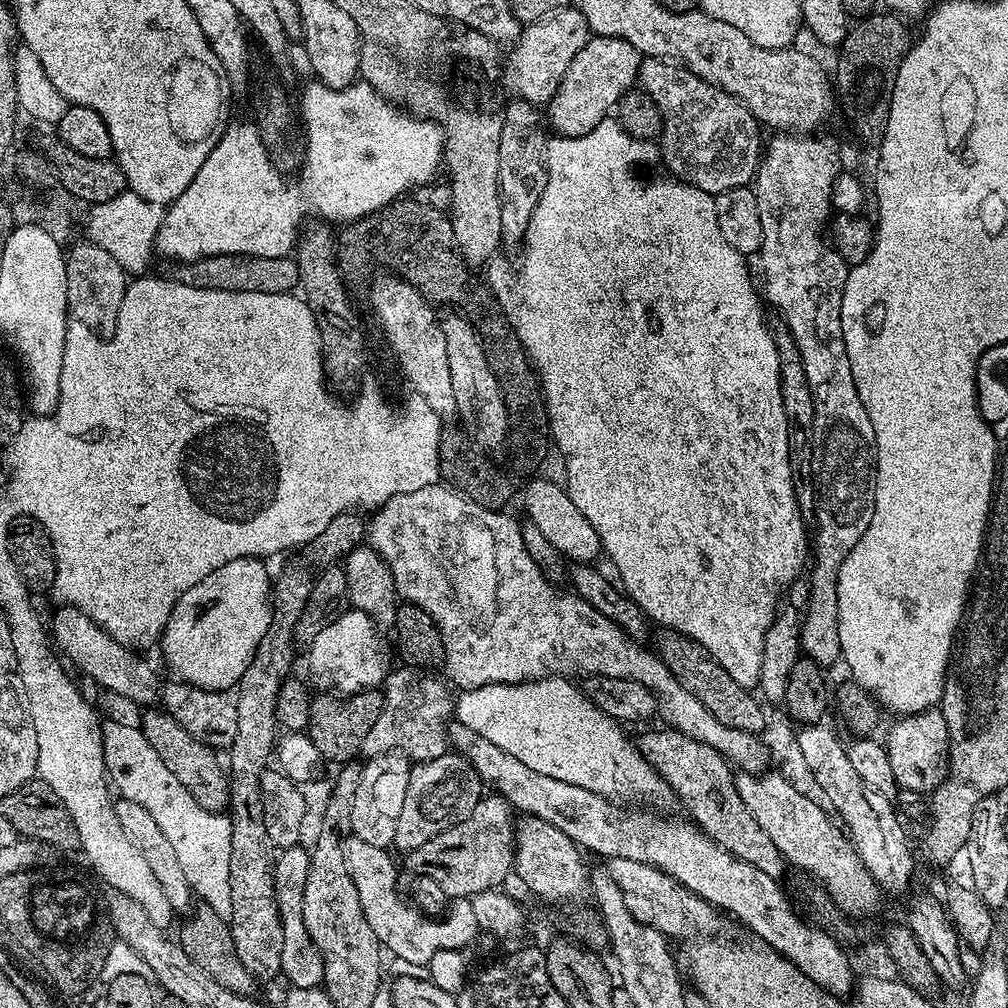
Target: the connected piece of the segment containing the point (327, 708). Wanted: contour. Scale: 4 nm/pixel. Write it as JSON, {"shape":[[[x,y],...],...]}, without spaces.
{"shape":[[[371,688],[351,694],[316,694],[311,697],[311,701],[306,735],[314,742],[314,746],[318,746],[318,754],[322,754],[325,761],[332,763],[333,760],[336,766],[355,761],[361,755],[360,747],[366,734],[373,729],[374,722],[382,711],[383,691]]]}

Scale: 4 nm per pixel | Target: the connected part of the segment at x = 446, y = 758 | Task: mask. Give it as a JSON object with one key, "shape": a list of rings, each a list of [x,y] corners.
{"shape":[[[449,750],[433,761],[413,763],[410,786],[406,786],[406,798],[402,801],[398,827],[394,830],[395,851],[401,854],[413,852],[422,846],[422,842],[430,842],[430,838],[458,826],[458,822],[470,818],[470,810],[478,806],[481,795],[482,781],[479,774],[465,756],[455,751]]]}

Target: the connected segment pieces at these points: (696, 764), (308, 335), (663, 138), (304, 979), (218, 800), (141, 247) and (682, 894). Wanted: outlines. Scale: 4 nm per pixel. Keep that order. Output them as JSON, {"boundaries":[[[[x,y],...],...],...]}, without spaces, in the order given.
{"boundaries":[[[[675,730],[663,731],[657,736],[642,737],[638,740],[638,747],[674,796],[676,792],[677,798],[688,807],[689,814],[693,816],[689,817],[727,852],[750,862],[750,866],[766,874],[779,877],[780,871],[786,868],[784,855],[774,842],[770,842],[770,834],[762,830],[754,814],[746,810],[746,802],[742,802],[736,789],[733,765],[725,760],[721,752],[714,750],[714,746],[706,746],[706,742],[698,742]]],[[[144,274],[139,278],[133,279],[128,285],[126,294],[122,298],[122,306],[118,310],[118,318],[114,327],[111,329],[109,340],[103,340],[103,335],[97,334],[93,329],[87,328],[82,322],[69,319],[68,329],[66,330],[66,342],[64,343],[64,353],[62,354],[62,374],[60,375],[60,397],[58,406],[52,411],[50,416],[33,415],[25,419],[23,426],[18,430],[18,434],[12,440],[8,452],[8,464],[12,467],[12,477],[8,480],[8,496],[12,499],[12,508],[20,516],[29,516],[32,520],[37,520],[46,530],[46,534],[52,543],[54,558],[56,559],[56,573],[54,582],[51,586],[53,593],[57,592],[61,596],[65,605],[79,610],[86,614],[95,622],[97,628],[106,630],[120,644],[125,644],[127,648],[133,650],[145,650],[159,641],[160,635],[164,632],[166,622],[174,610],[177,598],[183,592],[190,590],[206,574],[218,570],[218,566],[226,566],[226,562],[234,562],[234,558],[246,558],[254,556],[257,558],[275,558],[279,548],[289,545],[291,548],[301,546],[302,542],[308,540],[308,537],[318,534],[318,512],[328,512],[328,506],[334,506],[334,498],[338,494],[350,494],[350,484],[352,482],[370,482],[370,476],[374,476],[374,470],[378,468],[378,458],[386,456],[388,452],[396,458],[396,462],[402,462],[402,450],[412,450],[414,446],[439,446],[440,433],[442,431],[442,417],[434,410],[428,410],[426,401],[422,401],[418,395],[410,395],[404,402],[404,406],[399,411],[388,408],[376,392],[367,390],[364,392],[364,398],[356,404],[355,408],[337,407],[328,396],[324,395],[324,389],[320,382],[320,359],[319,349],[317,348],[316,328],[313,327],[312,316],[309,316],[308,309],[304,305],[296,303],[296,300],[289,299],[288,293],[236,293],[234,290],[202,289],[194,286],[184,285],[175,278],[168,280],[159,280],[153,274]]],[[[641,59],[638,84],[646,94],[650,94],[650,98],[654,98],[660,111],[664,126],[658,137],[658,147],[663,167],[668,167],[669,177],[713,194],[746,188],[755,181],[762,155],[762,125],[741,100],[726,94],[726,90],[706,82],[701,76],[696,76],[687,66],[670,60]]],[[[297,846],[293,849],[291,849],[290,854],[277,855],[277,857],[276,857],[276,901],[278,902],[278,910],[280,911],[280,921],[282,922],[282,966],[280,967],[280,970],[281,970],[283,979],[285,979],[285,978],[288,979],[289,981],[287,983],[289,985],[291,985],[291,987],[293,987],[293,988],[318,988],[318,987],[321,987],[321,984],[322,984],[322,981],[324,978],[324,959],[322,958],[322,954],[318,950],[318,946],[314,946],[314,942],[312,941],[312,939],[310,938],[310,934],[306,930],[306,922],[302,918],[302,894],[306,890],[306,874],[310,874],[310,852],[309,852],[309,849],[301,847],[301,846]]],[[[156,710],[145,711],[140,717],[139,729],[143,732],[146,742],[154,746],[158,758],[166,762],[166,770],[170,770],[170,774],[174,774],[174,778],[178,778],[178,782],[186,786],[186,790],[194,798],[194,802],[198,802],[198,806],[202,806],[208,812],[223,813],[230,796],[226,791],[225,769],[224,772],[220,769],[220,760],[216,757],[219,756],[217,749],[198,742],[194,734],[182,730],[182,726],[178,726],[178,722],[167,711],[152,711]]],[[[125,190],[110,200],[112,204],[102,202],[104,208],[94,204],[87,209],[89,211],[88,221],[84,224],[84,232],[88,236],[85,237],[91,243],[102,246],[106,254],[112,255],[114,262],[118,262],[118,266],[122,266],[125,273],[147,273],[148,263],[151,262],[152,256],[154,257],[156,231],[160,229],[160,224],[164,220],[165,205],[146,202],[146,198],[130,190]]],[[[613,856],[607,861],[606,871],[621,890],[630,914],[638,922],[652,926],[668,938],[684,936],[687,932],[692,936],[699,932],[712,932],[720,924],[721,913],[713,904],[707,904],[698,894],[682,886],[674,877],[667,876],[660,868]]]]}

